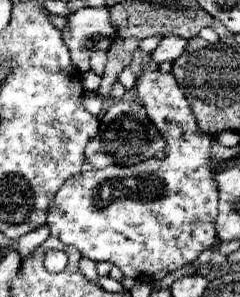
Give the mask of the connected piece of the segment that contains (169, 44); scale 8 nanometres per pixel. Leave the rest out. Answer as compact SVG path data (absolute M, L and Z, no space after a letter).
M164 37L162 41L160 41L160 45L152 51L152 59L156 61L156 63L164 63L164 61L176 61L182 53L184 53L184 49L186 49L186 39L182 39L182 37Z

